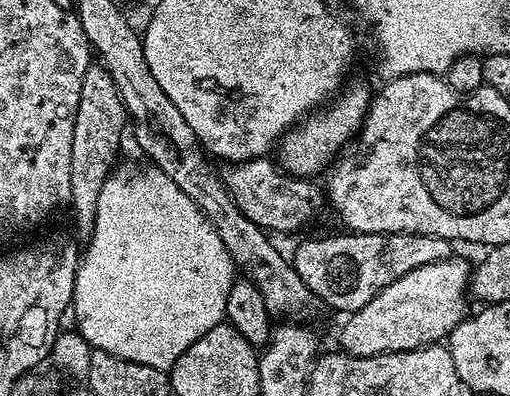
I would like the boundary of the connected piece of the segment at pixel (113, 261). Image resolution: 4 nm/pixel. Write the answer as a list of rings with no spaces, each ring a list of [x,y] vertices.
[[[149,163],[146,166],[146,169],[129,169],[126,173],[114,172],[107,179],[107,183],[103,183],[103,191],[99,191],[97,200],[93,232],[87,241],[89,250],[84,250],[74,279],[71,313],[77,316],[76,332],[80,333],[83,339],[87,339],[87,343],[94,349],[102,349],[119,359],[127,359],[131,363],[143,363],[147,367],[168,371],[179,359],[179,355],[183,355],[183,351],[187,351],[187,347],[191,347],[191,343],[199,339],[199,335],[207,335],[211,327],[222,324],[226,320],[227,299],[235,280],[235,274],[233,274],[235,264],[224,247],[223,241],[219,239],[215,227],[206,220],[203,211],[196,203],[189,199],[163,171],[157,169],[156,165]]]

